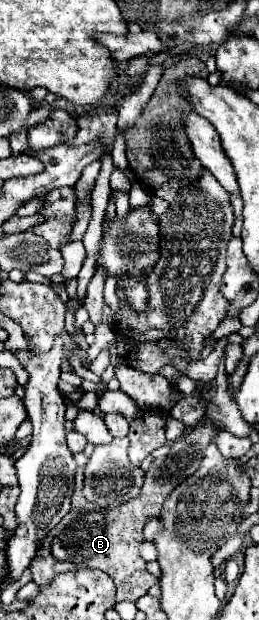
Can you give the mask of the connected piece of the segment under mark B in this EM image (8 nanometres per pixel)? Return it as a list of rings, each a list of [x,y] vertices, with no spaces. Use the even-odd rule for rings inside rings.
[[[204,418],[206,424],[198,424],[184,440],[178,440],[170,446],[170,454],[166,458],[158,458],[152,462],[152,466],[146,470],[146,480],[140,490],[140,494],[130,500],[128,504],[120,508],[98,508],[96,504],[88,502],[82,496],[84,482],[82,480],[82,468],[76,472],[76,488],[72,494],[72,510],[62,518],[62,522],[54,528],[52,536],[44,538],[44,544],[40,552],[30,562],[32,578],[38,586],[46,586],[56,574],[60,572],[72,572],[78,568],[100,568],[116,582],[116,598],[118,602],[130,600],[136,602],[142,598],[154,584],[158,584],[158,578],[146,570],[146,562],[142,560],[138,546],[144,542],[144,522],[148,516],[160,516],[160,506],[164,498],[188,476],[192,476],[202,460],[202,454],[206,446],[212,442],[210,436],[214,434],[216,426],[210,424]],[[68,560],[82,560],[78,564]]]

